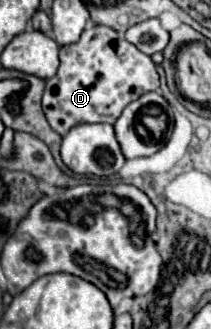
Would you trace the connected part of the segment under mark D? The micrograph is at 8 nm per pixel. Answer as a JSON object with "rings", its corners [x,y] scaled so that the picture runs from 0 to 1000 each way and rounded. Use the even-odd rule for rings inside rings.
{"rings":[[[445,76],[445,82],[408,82],[360,131],[284,143],[284,204],[275,204],[265,228],[218,246],[199,325],[209,325],[237,386],[265,404],[313,410],[341,386],[389,380],[389,374],[540,380],[550,362],[569,356],[578,331],[607,313],[645,307],[664,289],[682,289],[701,277],[749,277],[749,264],[758,264],[758,234],[749,234],[730,185],[701,167],[682,167],[664,149],[645,149],[588,112],[569,112],[540,88],[521,88],[502,76]]]}

